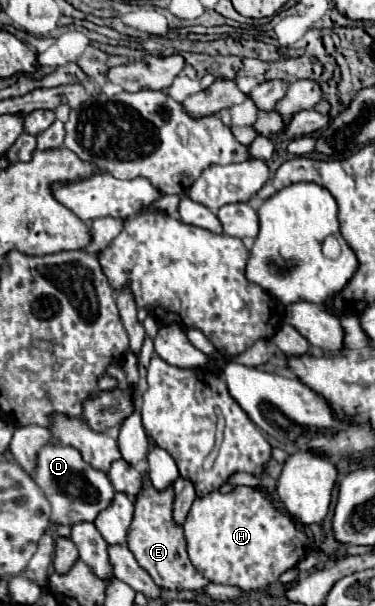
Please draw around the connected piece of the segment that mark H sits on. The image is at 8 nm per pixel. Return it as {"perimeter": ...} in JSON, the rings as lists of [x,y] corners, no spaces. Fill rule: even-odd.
{"perimeter":[[[238,486],[230,494],[214,492],[208,494],[206,498],[196,498],[184,522],[184,538],[188,542],[190,562],[200,574],[204,574],[210,582],[242,586],[242,590],[266,590],[270,584],[278,582],[280,574],[294,568],[298,560],[302,560],[302,556],[308,552],[308,546],[304,544],[308,540],[294,526],[292,518],[272,508],[270,500],[264,496],[262,490],[244,488],[244,486]]]}

